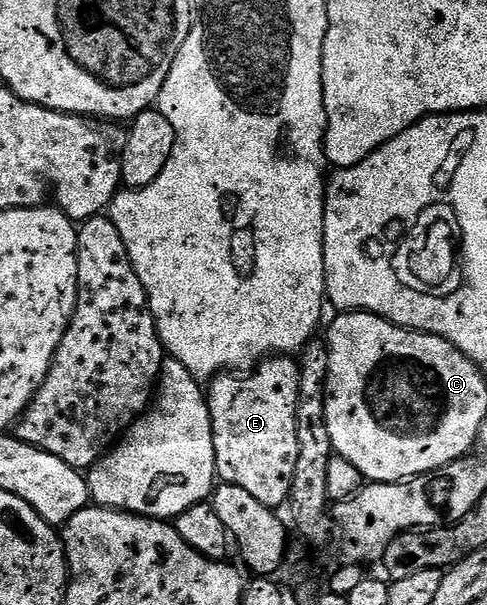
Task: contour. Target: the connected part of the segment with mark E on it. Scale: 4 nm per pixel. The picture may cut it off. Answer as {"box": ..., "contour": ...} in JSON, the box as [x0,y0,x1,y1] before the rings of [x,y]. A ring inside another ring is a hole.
{"box":[207,356,301,508],"contour":[[[270,356],[240,376],[233,372],[218,374],[207,386],[217,478],[251,492],[259,504],[270,508],[288,503],[298,463],[296,400],[300,379],[301,368],[296,357]]]}

